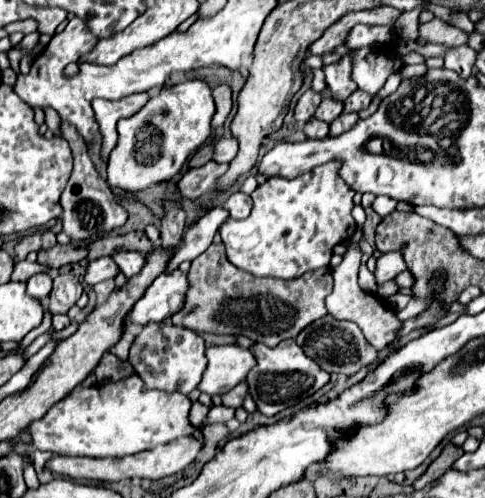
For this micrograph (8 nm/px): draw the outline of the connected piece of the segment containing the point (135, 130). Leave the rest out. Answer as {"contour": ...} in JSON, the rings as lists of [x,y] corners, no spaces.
{"contour":[[[187,80],[171,88],[161,88],[157,96],[133,116],[119,120],[119,144],[109,156],[107,184],[129,194],[141,192],[151,184],[167,182],[179,174],[191,154],[205,144],[211,134],[215,102],[211,88],[203,80]]]}

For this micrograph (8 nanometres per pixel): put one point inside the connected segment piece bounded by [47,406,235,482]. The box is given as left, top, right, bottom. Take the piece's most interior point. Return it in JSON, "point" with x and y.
{"point":[166,460]}

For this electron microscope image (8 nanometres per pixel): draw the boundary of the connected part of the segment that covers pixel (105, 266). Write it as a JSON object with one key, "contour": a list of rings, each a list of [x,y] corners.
{"contour":[[[99,258],[99,260],[87,260],[87,270],[85,270],[85,282],[89,282],[91,286],[107,280],[107,278],[115,278],[117,274],[117,266],[113,264],[113,260],[109,258]]]}

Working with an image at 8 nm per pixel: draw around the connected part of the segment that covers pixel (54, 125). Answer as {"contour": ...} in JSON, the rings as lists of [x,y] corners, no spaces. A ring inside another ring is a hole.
{"contour":[[[45,108],[44,113],[45,113],[45,124],[47,125],[48,129],[50,129],[55,136],[60,136],[61,118],[60,116],[58,116],[59,114],[52,108]]]}

